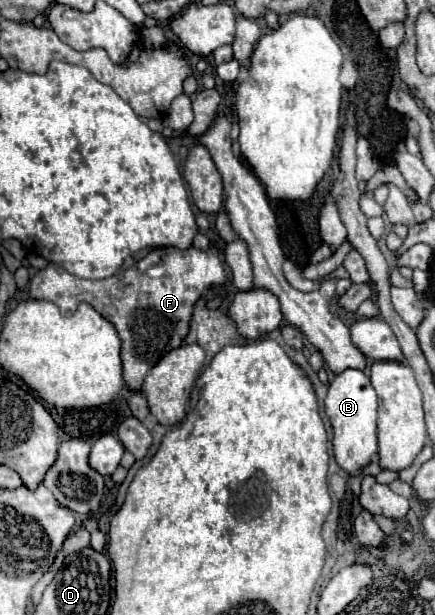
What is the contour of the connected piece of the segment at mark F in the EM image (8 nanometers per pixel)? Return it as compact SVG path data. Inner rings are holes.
M214 242L206 251L196 249L194 246L186 251L180 249L154 249L148 257L140 259L134 267L116 273L108 279L100 279L100 281L88 281L88 279L80 279L70 275L68 271L64 271L60 265L56 263L48 263L44 269L40 269L34 279L30 281L30 297L34 299L44 299L44 301L52 301L54 305L58 305L60 313L68 315L74 313L80 301L90 303L100 315L104 315L106 319L110 319L116 329L118 335L122 339L122 363L124 363L124 381L130 389L140 389L142 381L146 377L146 373L150 371L150 367L168 351L180 347L182 337L186 337L188 333L188 325L190 325L190 317L192 317L192 309L194 303L200 299L202 291L206 289L206 285L218 285L226 281L226 265L223 261L222 254L219 253ZM142 297L148 297L148 303L142 303Z

